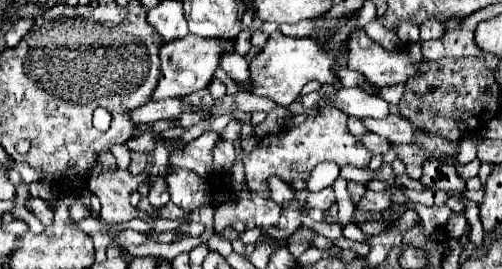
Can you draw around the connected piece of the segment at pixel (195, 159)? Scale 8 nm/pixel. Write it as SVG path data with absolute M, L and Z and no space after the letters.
M207 131L187 145L187 153L183 153L183 157L171 157L169 165L197 171L197 175L209 175L213 171L213 155L211 153L213 153L213 147L217 141L221 141L219 133Z

